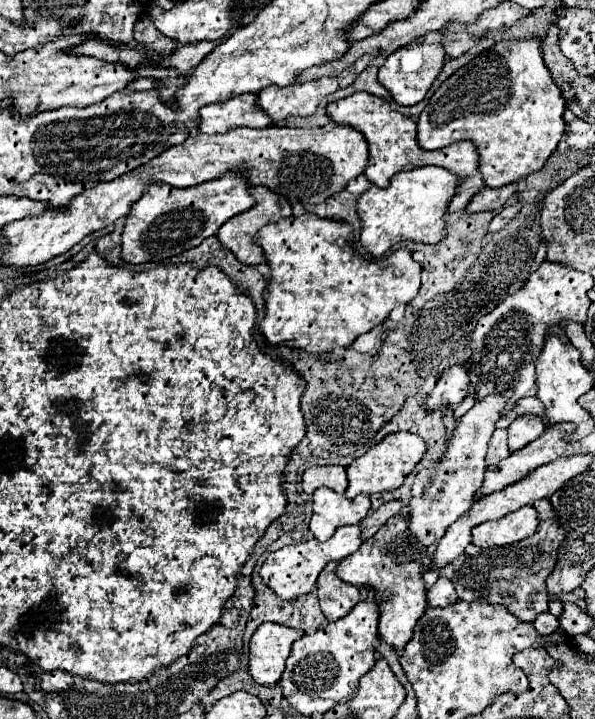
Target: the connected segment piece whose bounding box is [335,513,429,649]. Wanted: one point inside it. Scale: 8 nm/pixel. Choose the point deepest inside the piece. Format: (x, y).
(392, 562)

